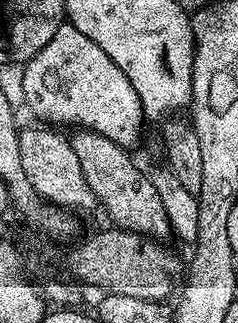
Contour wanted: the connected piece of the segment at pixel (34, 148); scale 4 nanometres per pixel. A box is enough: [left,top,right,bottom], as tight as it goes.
[20,129,98,210]

